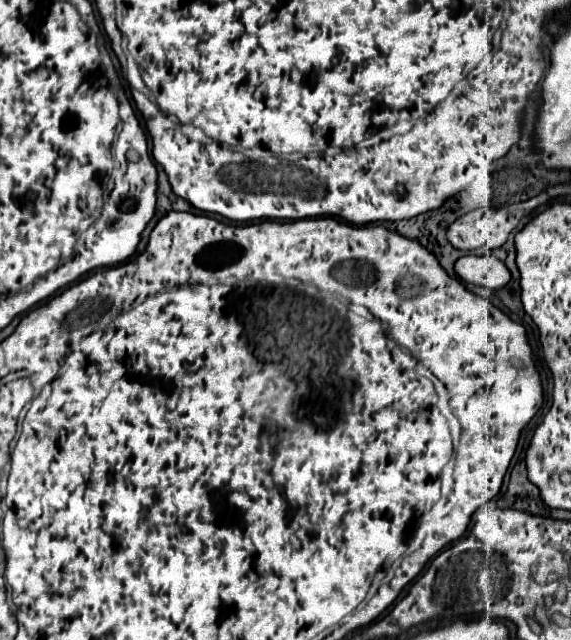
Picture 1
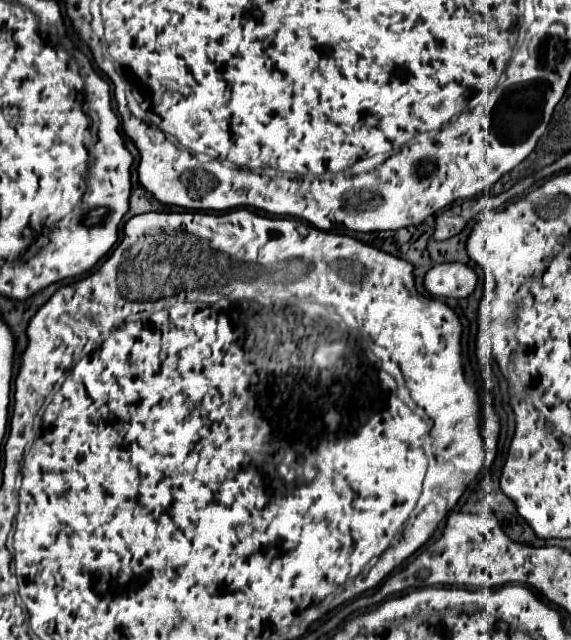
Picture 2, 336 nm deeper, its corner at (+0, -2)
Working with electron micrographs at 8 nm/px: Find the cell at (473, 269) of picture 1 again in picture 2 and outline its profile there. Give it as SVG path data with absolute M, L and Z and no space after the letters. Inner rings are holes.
M441 263L425 275L425 289L435 297L469 297L479 285L477 273L463 263Z

